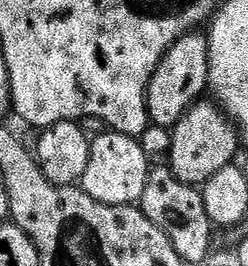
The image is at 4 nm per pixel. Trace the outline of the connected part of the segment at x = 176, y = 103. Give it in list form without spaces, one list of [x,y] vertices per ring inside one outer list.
[[[193,31],[190,33],[184,34],[184,36],[179,37],[177,41],[168,50],[166,55],[162,55],[162,59],[158,63],[158,67],[154,71],[154,75],[150,79],[148,84],[148,120],[153,126],[161,125],[164,128],[164,131],[171,130],[172,126],[177,125],[178,122],[182,119],[182,115],[186,115],[186,111],[191,109],[193,105],[197,104],[205,96],[206,90],[208,89],[208,39],[203,32]]]

